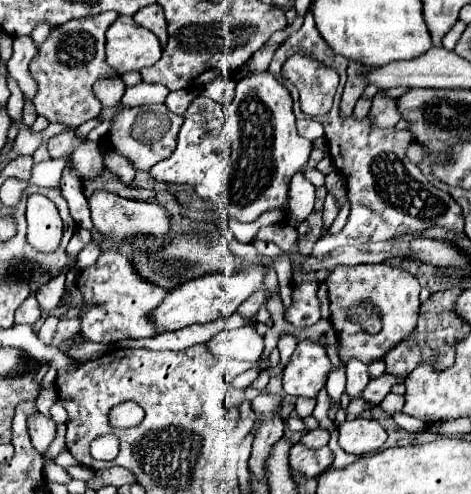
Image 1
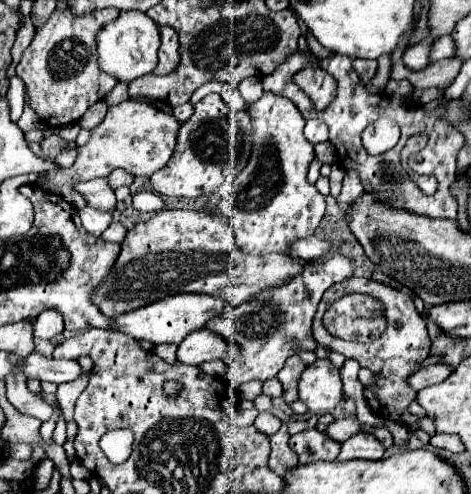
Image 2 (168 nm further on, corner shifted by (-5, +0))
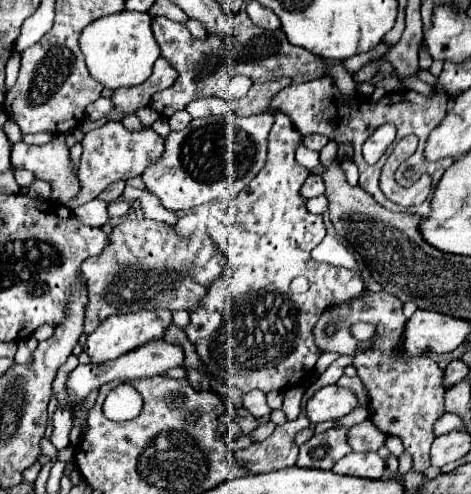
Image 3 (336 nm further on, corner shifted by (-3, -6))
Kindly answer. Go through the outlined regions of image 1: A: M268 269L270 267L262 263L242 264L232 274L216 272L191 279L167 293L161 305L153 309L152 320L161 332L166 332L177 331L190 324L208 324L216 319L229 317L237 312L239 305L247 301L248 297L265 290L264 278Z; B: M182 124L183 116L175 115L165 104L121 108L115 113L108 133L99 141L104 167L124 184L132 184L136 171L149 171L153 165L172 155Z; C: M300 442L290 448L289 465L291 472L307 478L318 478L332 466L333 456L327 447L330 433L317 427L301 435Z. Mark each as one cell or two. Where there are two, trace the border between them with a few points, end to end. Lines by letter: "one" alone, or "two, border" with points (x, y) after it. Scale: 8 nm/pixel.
A: one
B: two, border (103, 139), (104, 143), (111, 150), (124, 155), (137, 170)
C: two, border (299, 442), (309, 448), (326, 446)

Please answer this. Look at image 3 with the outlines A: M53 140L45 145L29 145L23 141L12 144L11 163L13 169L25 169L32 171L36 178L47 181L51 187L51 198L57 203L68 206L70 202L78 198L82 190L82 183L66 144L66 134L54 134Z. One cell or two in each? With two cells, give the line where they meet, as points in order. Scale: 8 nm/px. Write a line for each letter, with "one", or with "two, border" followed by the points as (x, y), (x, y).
A: one

